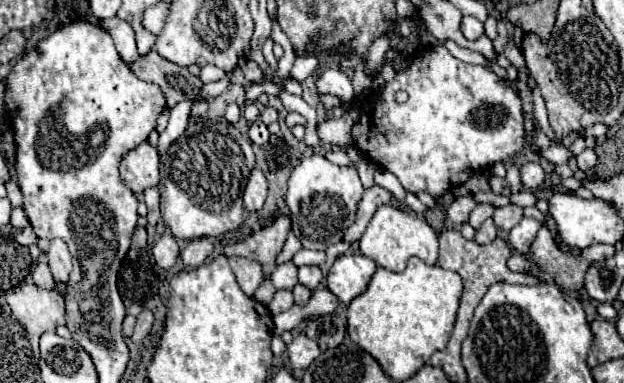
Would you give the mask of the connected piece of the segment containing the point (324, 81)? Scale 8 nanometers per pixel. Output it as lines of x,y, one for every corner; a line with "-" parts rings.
326,69
318,75
316,79
316,89
318,95
334,95
338,97
342,103
352,101
354,93
352,93
352,83
348,79
348,75
340,69

